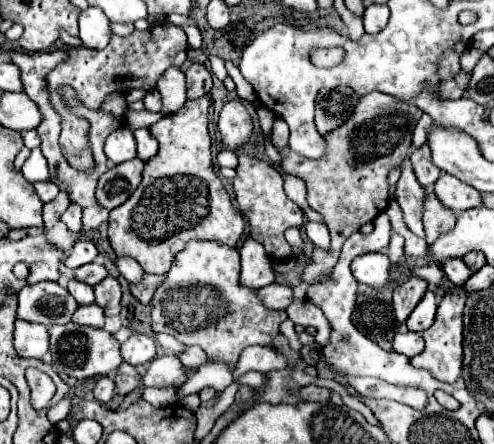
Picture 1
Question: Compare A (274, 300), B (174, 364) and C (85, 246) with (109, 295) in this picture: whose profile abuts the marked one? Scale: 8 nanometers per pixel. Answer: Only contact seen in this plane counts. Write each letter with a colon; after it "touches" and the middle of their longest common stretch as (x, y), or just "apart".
A: apart
B: apart
C: apart

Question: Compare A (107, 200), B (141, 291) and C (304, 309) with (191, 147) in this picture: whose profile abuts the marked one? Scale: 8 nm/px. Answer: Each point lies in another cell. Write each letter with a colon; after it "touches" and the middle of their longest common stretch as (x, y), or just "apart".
A: touches (133, 190)
B: touches (153, 273)
C: apart

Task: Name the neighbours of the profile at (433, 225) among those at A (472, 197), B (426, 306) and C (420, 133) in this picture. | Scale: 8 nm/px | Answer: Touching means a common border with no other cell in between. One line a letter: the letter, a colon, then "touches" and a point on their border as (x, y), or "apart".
A: touches (441, 202)
B: apart
C: apart

